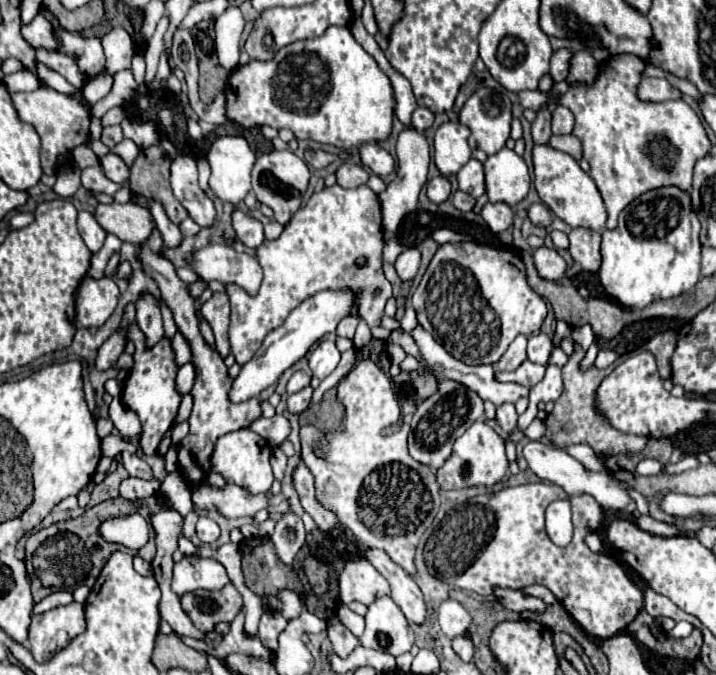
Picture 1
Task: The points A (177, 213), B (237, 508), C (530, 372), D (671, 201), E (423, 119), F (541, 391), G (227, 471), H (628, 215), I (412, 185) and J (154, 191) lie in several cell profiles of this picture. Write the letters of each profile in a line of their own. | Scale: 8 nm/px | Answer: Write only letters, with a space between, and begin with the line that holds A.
A J
B
C
D H
E
F
G
I

